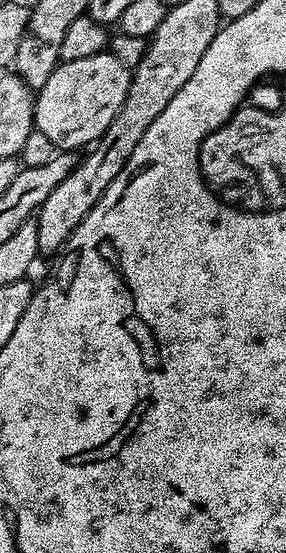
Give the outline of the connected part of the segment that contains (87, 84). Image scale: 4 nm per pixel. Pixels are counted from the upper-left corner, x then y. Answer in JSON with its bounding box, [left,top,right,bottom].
[34,50,131,150]

